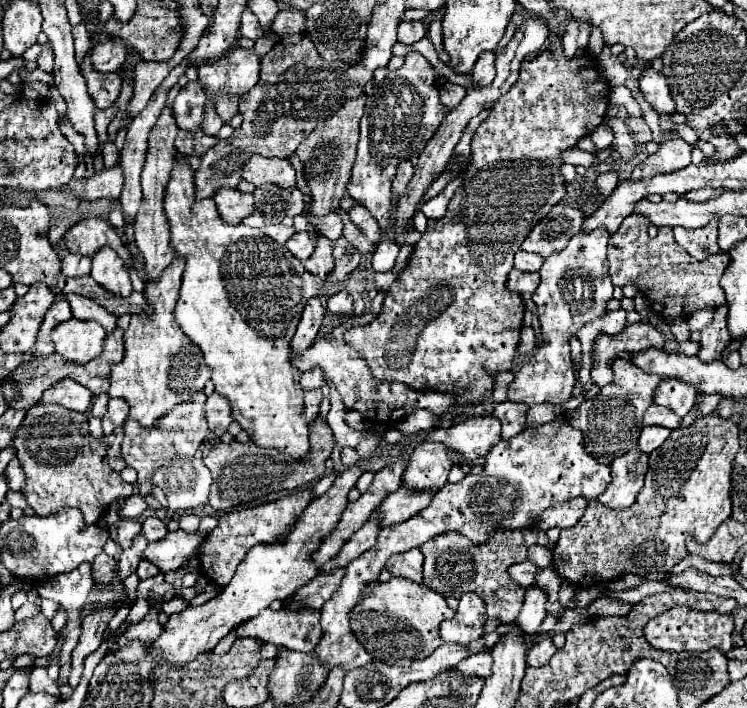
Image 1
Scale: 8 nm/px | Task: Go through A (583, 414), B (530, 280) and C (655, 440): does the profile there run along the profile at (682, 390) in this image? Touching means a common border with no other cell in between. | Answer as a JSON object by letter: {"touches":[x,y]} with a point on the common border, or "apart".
{"A":{"touches":[656,390]},"B":"apart","C":"apart"}

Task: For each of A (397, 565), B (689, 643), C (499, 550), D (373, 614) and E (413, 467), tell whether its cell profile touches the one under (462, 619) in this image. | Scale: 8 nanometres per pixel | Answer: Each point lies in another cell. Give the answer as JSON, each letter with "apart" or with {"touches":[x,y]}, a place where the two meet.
{"A":"apart","B":"apart","C":{"touches":[481,600]},"D":{"touches":[440,626]},"E":"apart"}

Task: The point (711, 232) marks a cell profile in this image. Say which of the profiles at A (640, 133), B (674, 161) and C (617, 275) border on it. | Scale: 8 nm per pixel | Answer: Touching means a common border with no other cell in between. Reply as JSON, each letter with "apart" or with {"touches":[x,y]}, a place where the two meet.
{"A":"apart","B":"apart","C":{"touches":[687,251]}}

